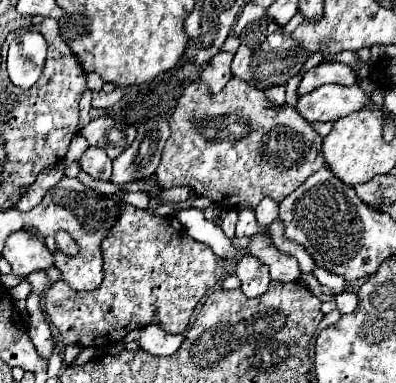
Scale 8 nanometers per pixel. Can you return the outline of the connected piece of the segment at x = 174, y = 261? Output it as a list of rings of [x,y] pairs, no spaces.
[[[125,203],[121,205],[123,213],[115,223],[115,229],[111,229],[111,233],[103,239],[103,283],[95,291],[87,293],[73,291],[65,281],[57,281],[47,289],[45,311],[49,313],[51,323],[59,329],[65,345],[77,343],[79,347],[106,346],[112,339],[119,341],[129,331],[135,331],[155,321],[159,321],[167,333],[183,334],[199,299],[223,277],[223,259],[215,257],[207,245],[189,237],[183,225],[179,225],[173,215],[157,217],[147,209],[137,209]]]

